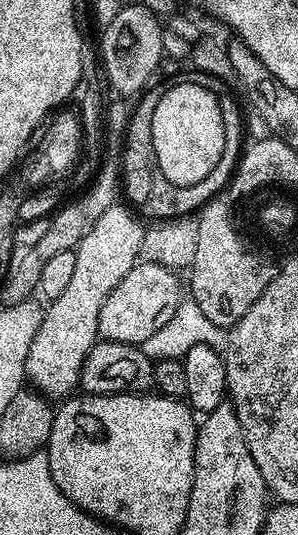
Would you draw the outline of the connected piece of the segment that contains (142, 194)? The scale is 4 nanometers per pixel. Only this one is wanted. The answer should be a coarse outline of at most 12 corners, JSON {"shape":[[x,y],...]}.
{"shape":[[215,76],[225,124],[215,171],[172,185],[153,145],[124,145],[120,192],[142,218],[196,214],[228,186],[243,152],[243,115]]}

